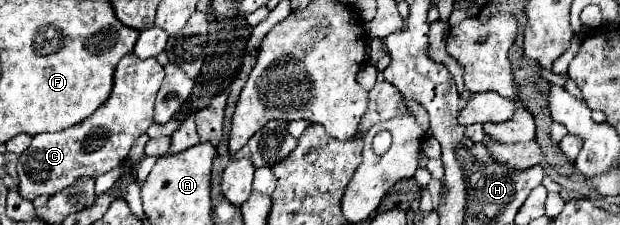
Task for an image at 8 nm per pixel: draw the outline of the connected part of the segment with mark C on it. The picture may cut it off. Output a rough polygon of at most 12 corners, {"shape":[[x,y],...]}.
{"shape":[[124,56],[82,124],[36,134],[20,194],[52,196],[120,166],[154,122],[156,58]]}

